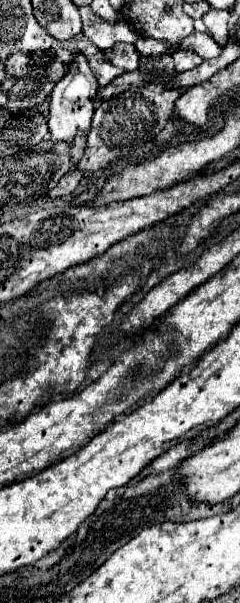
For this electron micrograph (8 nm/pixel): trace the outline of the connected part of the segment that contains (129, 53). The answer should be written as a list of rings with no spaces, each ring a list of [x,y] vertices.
[[[117,43],[109,51],[105,51],[105,55],[113,65],[125,71],[133,71],[133,67],[137,67],[137,49],[131,43]]]

